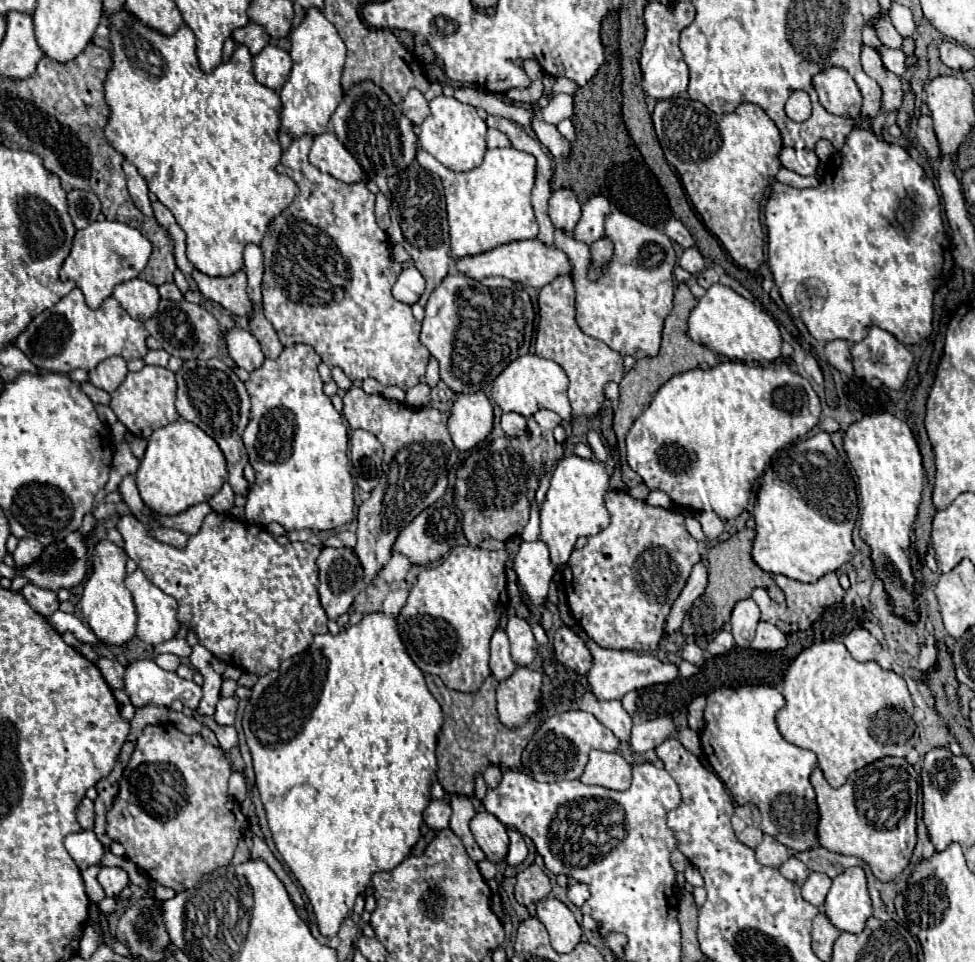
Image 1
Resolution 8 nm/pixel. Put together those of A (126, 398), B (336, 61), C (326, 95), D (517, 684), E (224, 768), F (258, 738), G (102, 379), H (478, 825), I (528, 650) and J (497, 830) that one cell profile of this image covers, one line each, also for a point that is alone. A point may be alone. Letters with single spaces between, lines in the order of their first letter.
A
B C
D
E
F
G
H J
I

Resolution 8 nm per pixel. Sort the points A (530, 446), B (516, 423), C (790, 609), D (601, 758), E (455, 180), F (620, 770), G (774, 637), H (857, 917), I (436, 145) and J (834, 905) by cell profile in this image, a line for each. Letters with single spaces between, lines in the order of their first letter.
A
B
C
D F
E
G
H J
I

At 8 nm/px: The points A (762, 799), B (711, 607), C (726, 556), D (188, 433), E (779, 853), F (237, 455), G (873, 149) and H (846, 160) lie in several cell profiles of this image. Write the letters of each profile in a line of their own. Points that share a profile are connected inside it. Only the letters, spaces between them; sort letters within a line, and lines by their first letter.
A
B C
D
E
F
G H

